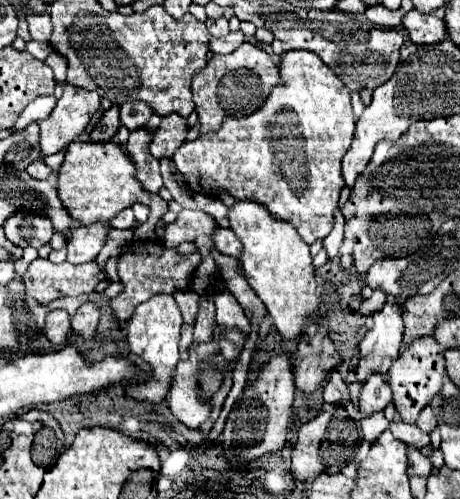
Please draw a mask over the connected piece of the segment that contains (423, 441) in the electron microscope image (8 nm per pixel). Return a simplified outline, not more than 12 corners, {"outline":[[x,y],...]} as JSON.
{"outline":[[390,422],[390,432],[410,448],[430,444],[416,424]]}

